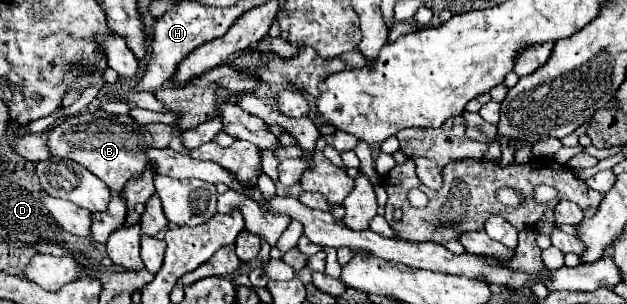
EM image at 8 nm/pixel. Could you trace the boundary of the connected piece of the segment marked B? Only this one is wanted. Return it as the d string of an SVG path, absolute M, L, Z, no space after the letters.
M105 110L81 112L79 116L69 116L57 128L49 130L49 150L53 156L69 158L85 166L89 172L99 176L109 190L121 192L125 182L139 176L147 166L147 150L153 148L153 138L149 130L135 122L129 114L107 114Z

